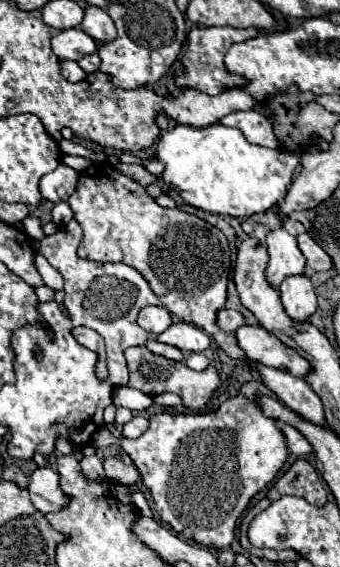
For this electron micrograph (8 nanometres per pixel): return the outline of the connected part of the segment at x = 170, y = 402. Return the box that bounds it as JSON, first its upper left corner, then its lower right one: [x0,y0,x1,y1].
[153,393,183,407]

